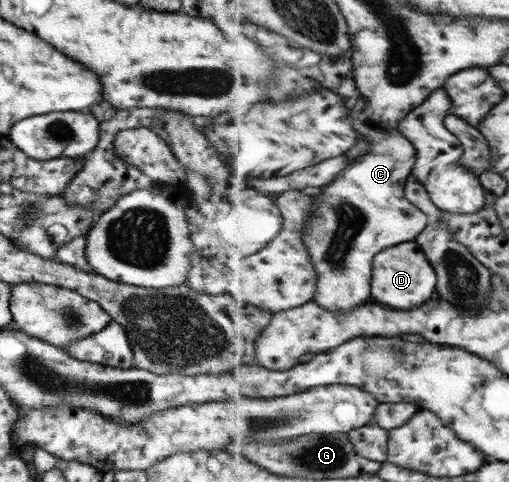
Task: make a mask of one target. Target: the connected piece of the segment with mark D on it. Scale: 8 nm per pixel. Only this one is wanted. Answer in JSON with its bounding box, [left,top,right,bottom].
[372,242,437,310]

